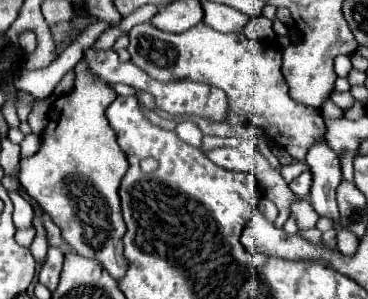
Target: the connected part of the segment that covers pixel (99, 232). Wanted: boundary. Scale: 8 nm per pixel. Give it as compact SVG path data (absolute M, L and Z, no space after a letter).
M84 58L76 64L76 68L80 70L76 70L74 90L54 100L48 112L48 126L44 130L40 150L34 156L24 158L20 162L20 184L52 216L52 220L62 232L62 240L68 246L72 246L78 254L86 258L98 260L114 280L120 280L128 270L128 260L124 258L124 250L122 250L122 236L126 232L126 226L122 220L118 186L128 170L128 162L104 114L108 104L112 104L118 94L104 80L92 78L88 74L88 66L84 66Z

